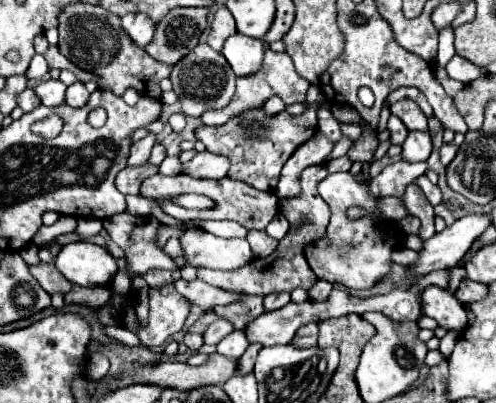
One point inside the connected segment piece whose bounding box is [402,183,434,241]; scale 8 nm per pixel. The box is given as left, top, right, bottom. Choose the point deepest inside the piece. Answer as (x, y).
(414, 200)

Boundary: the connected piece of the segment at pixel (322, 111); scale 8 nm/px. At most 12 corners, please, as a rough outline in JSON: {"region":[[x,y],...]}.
{"region":[[328,107],[318,109],[318,131],[338,143],[340,123]]}

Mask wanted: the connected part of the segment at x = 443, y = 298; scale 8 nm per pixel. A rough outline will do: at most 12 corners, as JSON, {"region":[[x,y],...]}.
{"region":[[424,289],[422,313],[446,331],[468,325],[464,305],[448,289]]}

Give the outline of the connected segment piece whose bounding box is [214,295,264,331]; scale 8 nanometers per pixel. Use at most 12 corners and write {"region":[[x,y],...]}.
{"region":[[244,295],[242,301],[216,307],[214,313],[244,331],[264,313],[262,297]]}

